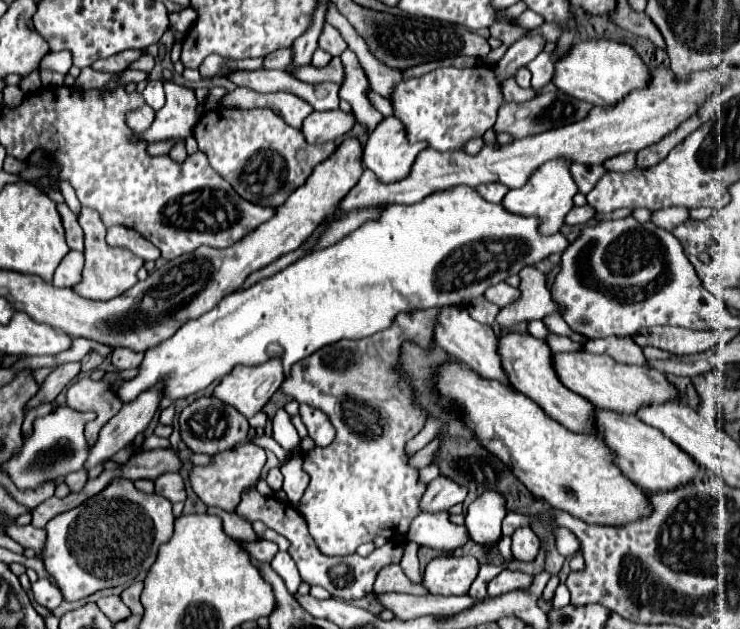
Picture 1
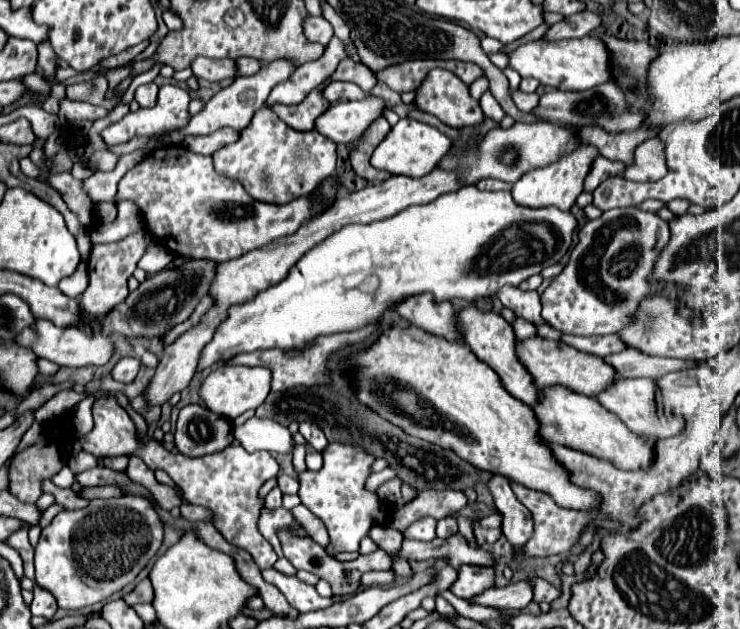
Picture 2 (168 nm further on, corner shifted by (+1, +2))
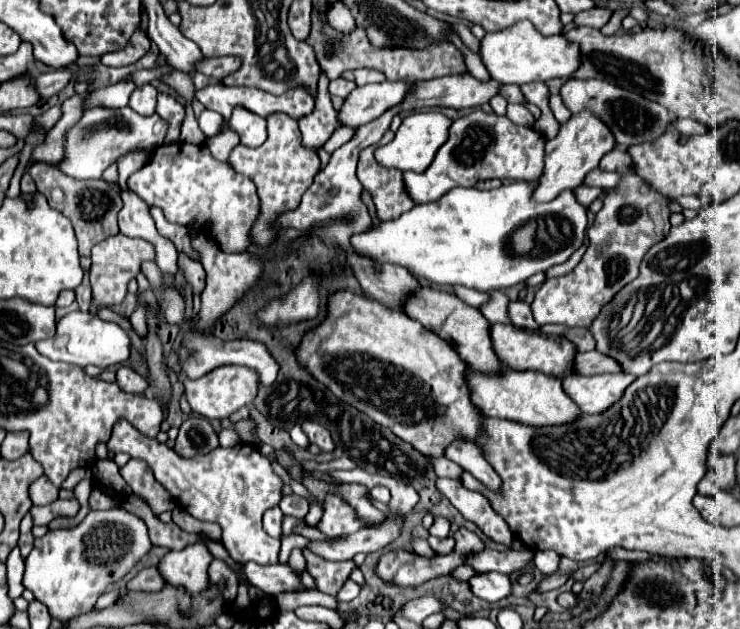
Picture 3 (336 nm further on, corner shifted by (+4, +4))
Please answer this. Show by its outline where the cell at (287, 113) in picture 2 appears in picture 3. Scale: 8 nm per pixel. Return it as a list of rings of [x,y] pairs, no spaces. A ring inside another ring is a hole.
[[[321,75],[319,79],[319,93],[315,99],[315,111],[307,115],[307,119],[299,119],[299,129],[303,135],[303,145],[319,149],[323,147],[335,129],[339,129],[343,123],[339,121],[339,113],[331,105],[331,97],[327,91],[329,79]]]

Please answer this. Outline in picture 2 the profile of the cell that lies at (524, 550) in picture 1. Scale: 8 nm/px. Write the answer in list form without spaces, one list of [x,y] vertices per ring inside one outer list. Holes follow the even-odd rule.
[[[494,475],[492,481],[488,483],[488,487],[490,487],[492,495],[494,495],[494,505],[504,515],[504,521],[502,521],[504,537],[514,547],[526,545],[528,539],[534,533],[534,527],[532,527],[528,509],[514,497],[514,491],[510,487],[510,481],[506,477]]]

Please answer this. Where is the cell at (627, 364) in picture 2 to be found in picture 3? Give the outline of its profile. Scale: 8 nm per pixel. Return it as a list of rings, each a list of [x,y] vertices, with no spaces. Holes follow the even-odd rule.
[[[597,351],[589,353],[577,353],[575,363],[573,363],[575,373],[581,375],[595,375],[595,373],[609,373],[609,371],[619,371],[619,363],[613,359],[607,359],[607,355],[599,355]]]

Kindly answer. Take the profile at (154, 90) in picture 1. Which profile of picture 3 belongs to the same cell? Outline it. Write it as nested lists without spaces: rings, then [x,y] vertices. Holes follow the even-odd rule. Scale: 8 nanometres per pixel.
[[[153,85],[137,87],[129,97],[129,107],[139,115],[155,113],[155,105],[157,105],[157,89]]]

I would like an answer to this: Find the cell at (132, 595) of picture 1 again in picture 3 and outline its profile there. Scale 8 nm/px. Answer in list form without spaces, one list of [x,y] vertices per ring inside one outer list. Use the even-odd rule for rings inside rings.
[[[147,567],[141,569],[129,583],[127,589],[129,591],[161,591],[165,587],[165,579],[161,577],[157,567]]]

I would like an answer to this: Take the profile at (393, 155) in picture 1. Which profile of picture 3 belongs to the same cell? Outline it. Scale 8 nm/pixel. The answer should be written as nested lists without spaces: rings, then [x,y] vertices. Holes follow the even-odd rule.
[[[417,111],[417,113],[411,113],[403,119],[399,131],[395,133],[395,139],[387,145],[381,145],[377,147],[375,151],[375,159],[383,165],[383,167],[393,167],[393,169],[399,169],[399,171],[415,171],[415,173],[423,173],[437,149],[447,141],[449,137],[449,127],[451,127],[451,119],[445,117],[443,113],[439,111]]]

